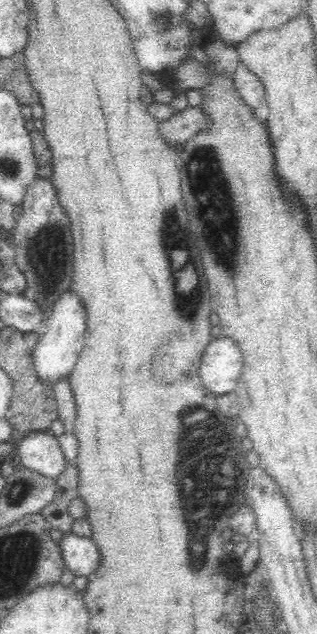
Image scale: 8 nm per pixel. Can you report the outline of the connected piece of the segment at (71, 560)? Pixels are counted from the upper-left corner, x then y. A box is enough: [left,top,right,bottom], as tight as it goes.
[58,533,100,576]

